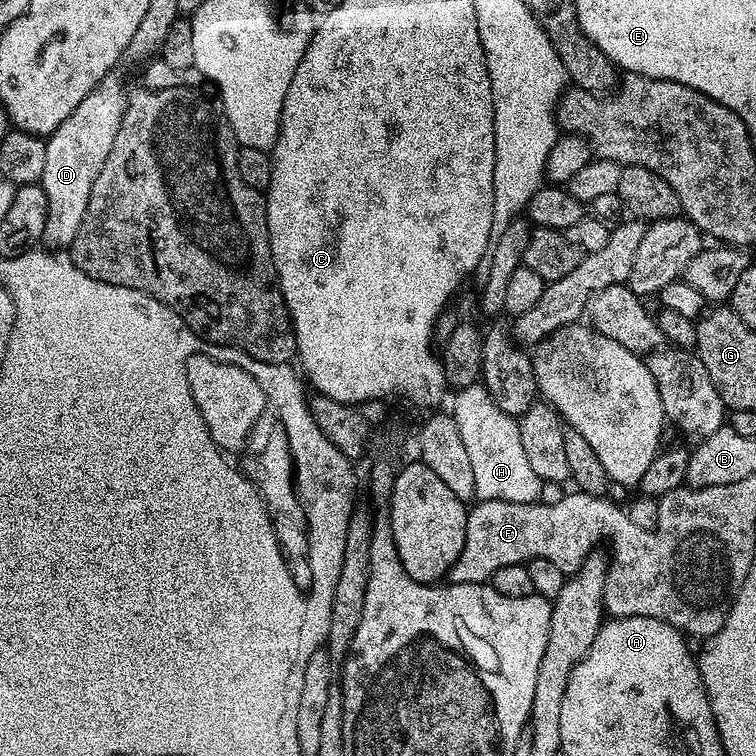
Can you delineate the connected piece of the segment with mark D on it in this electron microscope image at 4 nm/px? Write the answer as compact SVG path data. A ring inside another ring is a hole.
M111 72L74 108L69 118L47 137L45 169L39 185L47 198L46 229L43 245L52 250L66 250L77 237L89 205L90 190L102 162L109 156L118 126L128 107L127 87Z

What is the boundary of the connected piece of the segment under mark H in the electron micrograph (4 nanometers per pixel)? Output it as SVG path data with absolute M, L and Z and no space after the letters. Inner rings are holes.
M477 382L459 389L452 400L450 414L458 426L458 434L466 445L470 466L474 466L475 499L501 500L519 504L535 504L541 499L542 481L530 466L522 451L519 423L513 417L505 416L504 411L494 402L494 398Z

